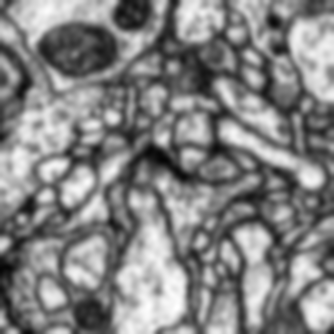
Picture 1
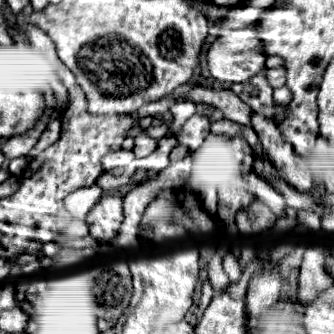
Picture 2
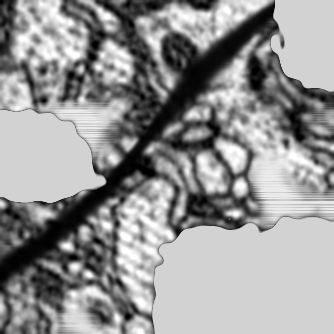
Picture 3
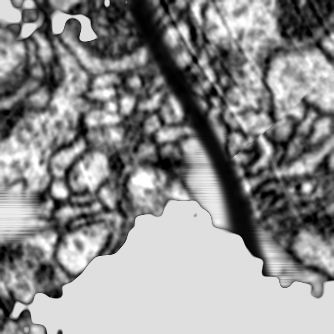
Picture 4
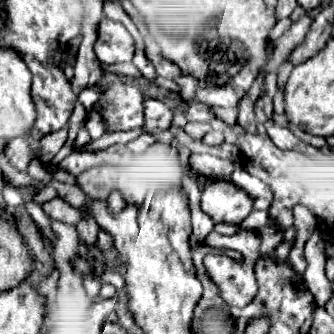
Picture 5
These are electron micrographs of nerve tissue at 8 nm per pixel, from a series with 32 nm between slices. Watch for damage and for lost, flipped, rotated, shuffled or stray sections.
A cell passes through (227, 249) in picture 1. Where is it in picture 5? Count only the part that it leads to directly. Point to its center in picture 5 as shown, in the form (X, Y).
(88, 231)

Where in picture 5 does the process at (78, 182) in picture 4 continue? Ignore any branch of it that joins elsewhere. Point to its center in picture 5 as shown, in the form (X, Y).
(222, 201)

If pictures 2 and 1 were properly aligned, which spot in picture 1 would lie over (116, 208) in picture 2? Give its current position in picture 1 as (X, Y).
(88, 174)

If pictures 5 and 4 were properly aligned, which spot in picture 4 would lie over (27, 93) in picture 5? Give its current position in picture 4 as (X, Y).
(273, 96)

